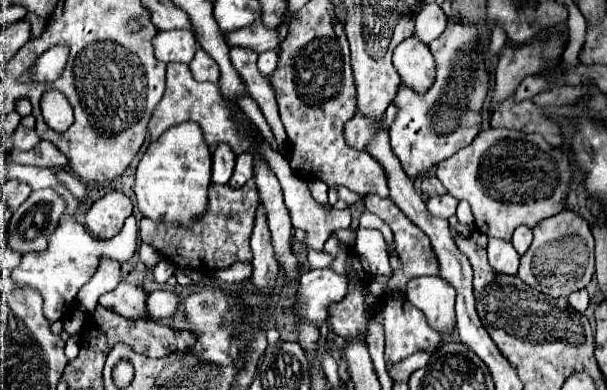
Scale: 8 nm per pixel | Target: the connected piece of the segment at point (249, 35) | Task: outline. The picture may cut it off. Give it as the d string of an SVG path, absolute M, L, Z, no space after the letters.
M253 22L241 30L233 30L233 32L225 34L225 42L231 48L241 46L241 48L249 48L257 54L261 54L265 50L273 50L279 44L275 30L269 30L259 22Z

